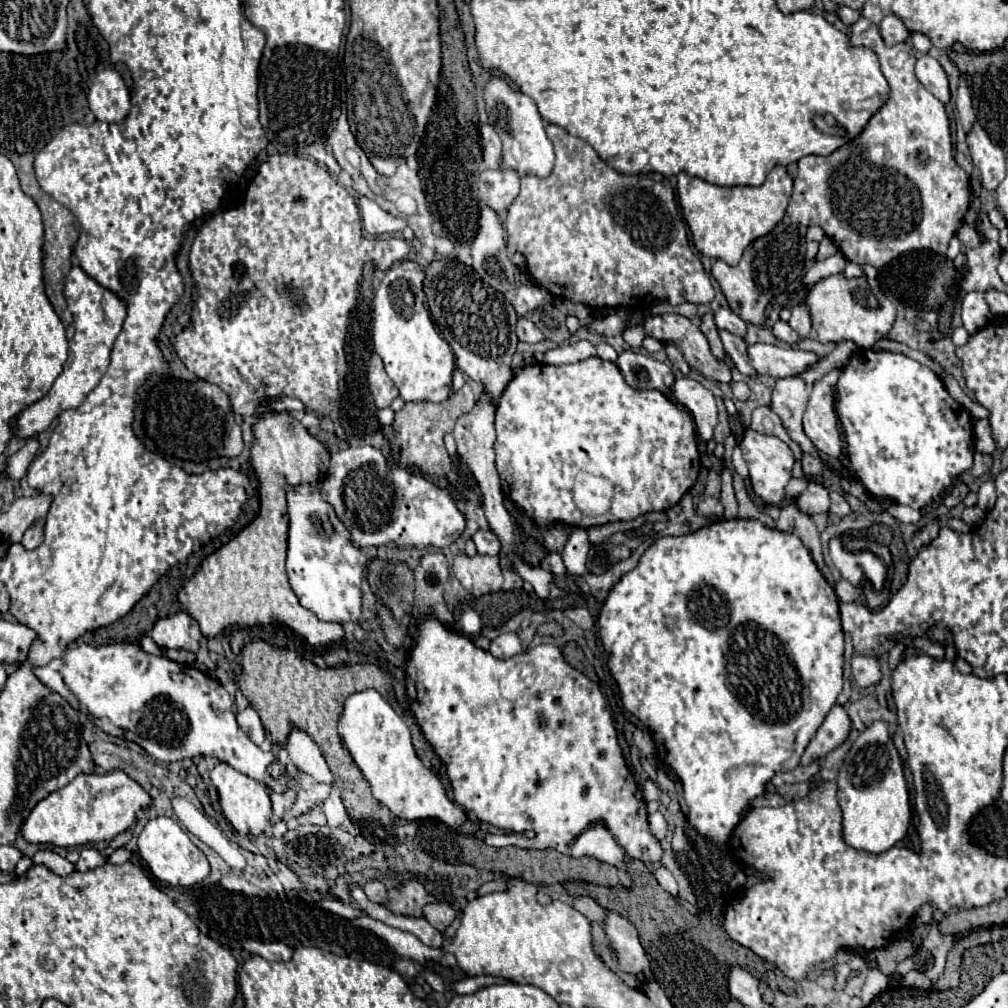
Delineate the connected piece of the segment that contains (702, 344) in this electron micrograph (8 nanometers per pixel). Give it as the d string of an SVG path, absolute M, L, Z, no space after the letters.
M676 313L656 315L656 317L646 319L642 325L628 327L628 329L622 333L624 341L626 341L626 343L628 343L632 349L638 349L638 347L642 345L642 339L644 339L646 335L656 337L658 341L674 341L674 343L678 345L678 349L682 351L684 359L690 363L690 367L698 369L698 371L700 371L704 377L714 379L714 381L718 381L718 383L730 383L730 381L732 381L730 367L728 367L728 365L726 365L722 359L718 359L718 357L714 357L714 355L712 355L710 345L708 345L708 341L704 339L702 331L700 331L700 329L698 329L698 327L696 327L696 325L694 325L690 319L686 319L686 317L682 317L682 315L676 315Z

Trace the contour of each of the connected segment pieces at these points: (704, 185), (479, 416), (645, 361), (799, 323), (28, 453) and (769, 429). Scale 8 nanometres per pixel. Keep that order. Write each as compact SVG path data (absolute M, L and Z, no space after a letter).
M776 165L758 187L718 187L698 177L690 177L688 173L678 173L678 199L696 249L708 257L724 259L732 265L740 261L740 255L748 243L760 235L766 235L782 221L790 195L792 177L782 165Z
M486 391L480 393L480 399L476 401L476 405L472 407L470 413L462 415L458 421L456 421L456 427L454 427L454 439L456 439L456 449L458 449L458 455L468 463L474 479L478 481L478 487L484 495L484 515L488 519L488 525L490 529L494 531L494 535L500 539L500 565L506 569L510 567L512 571L516 571L524 581L528 581L536 595L540 599L546 599L550 595L550 581L552 581L552 575L550 573L544 573L542 567L534 569L530 565L524 565L520 555L518 555L518 541L520 541L520 535L514 533L514 523L506 511L506 507L502 505L502 489L500 489L500 477L498 477L498 471L496 471L496 465L494 465L494 451L492 451L492 443L496 439L496 431L494 431L494 403L490 399L490 395Z
M624 351L618 355L616 365L626 383L634 389L656 389L668 393L674 385L672 369L666 363L652 359L650 355Z
M796 305L792 307L792 317L788 319L788 325L798 331L800 339L806 339L810 335L810 329L812 329L812 323L810 323L810 315L808 315L808 309L804 305Z
M30 439L20 451L16 451L14 455L10 455L6 459L6 475L10 479L22 479L26 475L26 469L28 465L32 463L32 459L36 457L36 451L38 451L38 441L36 439Z
M758 407L758 409L754 409L754 413L752 413L752 429L758 431L758 433L764 433L764 435L776 435L776 437L780 437L780 439L792 449L792 453L794 453L794 457L796 457L796 465L794 465L792 475L804 479L804 473L802 473L802 469L800 469L800 463L798 463L802 451L800 451L800 447L786 435L786 431L784 431L784 427L782 427L782 423L780 423L780 417L778 417L770 407Z

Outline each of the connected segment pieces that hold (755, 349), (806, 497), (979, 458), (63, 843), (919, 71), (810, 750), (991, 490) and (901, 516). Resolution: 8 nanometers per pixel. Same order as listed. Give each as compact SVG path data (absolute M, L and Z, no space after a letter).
M764 343L748 347L748 355L752 367L756 367L758 373L770 375L774 379L796 377L820 361L820 357L810 351L800 351L792 347L786 349L786 347L764 345Z
M808 483L806 491L796 497L796 505L802 513L806 515L816 515L816 513L826 513L830 507L830 497L828 489L820 483Z
M974 451L974 465L972 465L968 471L964 471L964 473L960 475L960 479L968 485L968 483L972 483L976 477L980 477L982 473L986 473L986 471L990 469L990 465L992 465L990 455L982 455L982 453L976 453L976 451Z
M112 769L104 775L80 773L66 787L42 799L22 825L22 837L30 843L52 843L58 847L76 847L98 841L112 841L136 823L136 813L152 805L152 797L140 783L128 777L122 769Z
M922 55L916 61L916 77L936 99L940 99L942 103L948 103L948 99L950 99L948 79L946 79L942 65L934 57Z
M834 705L832 711L826 715L824 723L808 743L800 765L810 765L818 757L826 757L830 751L840 747L850 733L850 717L842 705Z
M988 479L986 483L980 485L978 489L978 507L982 511L990 511L992 503L996 501L996 487L994 487L994 479Z
M900 503L890 505L890 507L888 507L888 513L890 513L894 519L902 521L902 523L918 523L920 517L922 517L920 511L912 509L912 507L906 507L906 505L900 505Z

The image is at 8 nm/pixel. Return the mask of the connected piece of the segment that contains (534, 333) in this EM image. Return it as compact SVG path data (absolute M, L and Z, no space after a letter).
M520 317L518 323L516 323L516 335L520 341L526 341L526 343L538 343L544 339L544 335L540 333L540 329L526 317Z

